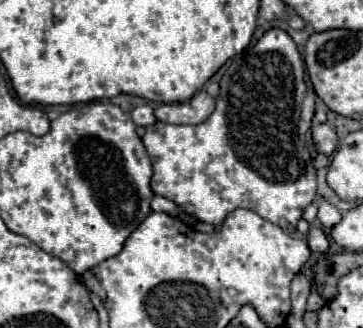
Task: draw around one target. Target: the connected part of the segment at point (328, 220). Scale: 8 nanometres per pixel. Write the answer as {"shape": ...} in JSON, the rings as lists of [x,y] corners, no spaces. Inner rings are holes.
{"shape":[[[321,199],[317,217],[319,217],[319,221],[321,221],[321,225],[323,225],[325,229],[331,229],[333,225],[337,225],[337,223],[341,221],[341,213],[339,213],[329,201],[325,201],[325,199]]]}

